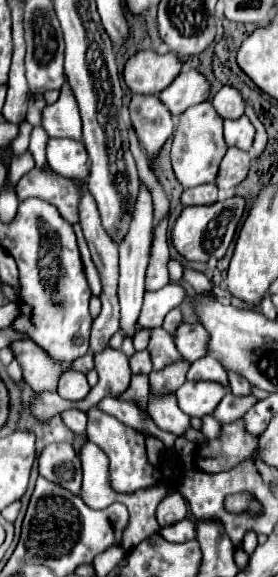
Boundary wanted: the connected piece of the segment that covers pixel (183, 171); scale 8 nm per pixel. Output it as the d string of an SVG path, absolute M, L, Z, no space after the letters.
M202 102L180 114L180 120L178 120L178 126L174 132L170 158L172 158L174 174L184 188L214 182L220 160L226 154L226 150L228 150L228 146L222 136L222 116L214 110L214 106L210 102Z

